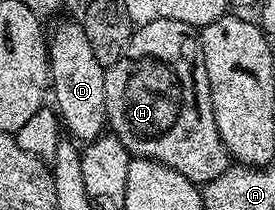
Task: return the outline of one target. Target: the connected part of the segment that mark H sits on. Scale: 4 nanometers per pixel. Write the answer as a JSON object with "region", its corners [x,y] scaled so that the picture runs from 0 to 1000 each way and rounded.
{"region":[[[553,76],[549,100],[535,100],[520,124],[495,133],[469,186],[469,224],[455,224],[455,262],[425,281],[425,300],[385,314],[382,329],[382,529],[389,533],[389,586],[400,629],[429,657],[480,752],[524,748],[545,767],[585,776],[600,795],[629,795],[673,833],[705,881],[727,890],[756,862],[789,852],[789,833],[815,824],[833,781],[833,733],[818,681],[804,681],[804,643],[789,624],[789,586],[775,567],[775,490],[767,486],[767,419],[760,376],[745,338],[745,281],[738,276],[738,229],[716,171],[713,124],[687,110],[644,110],[644,90],[600,90],[596,81]]]}

